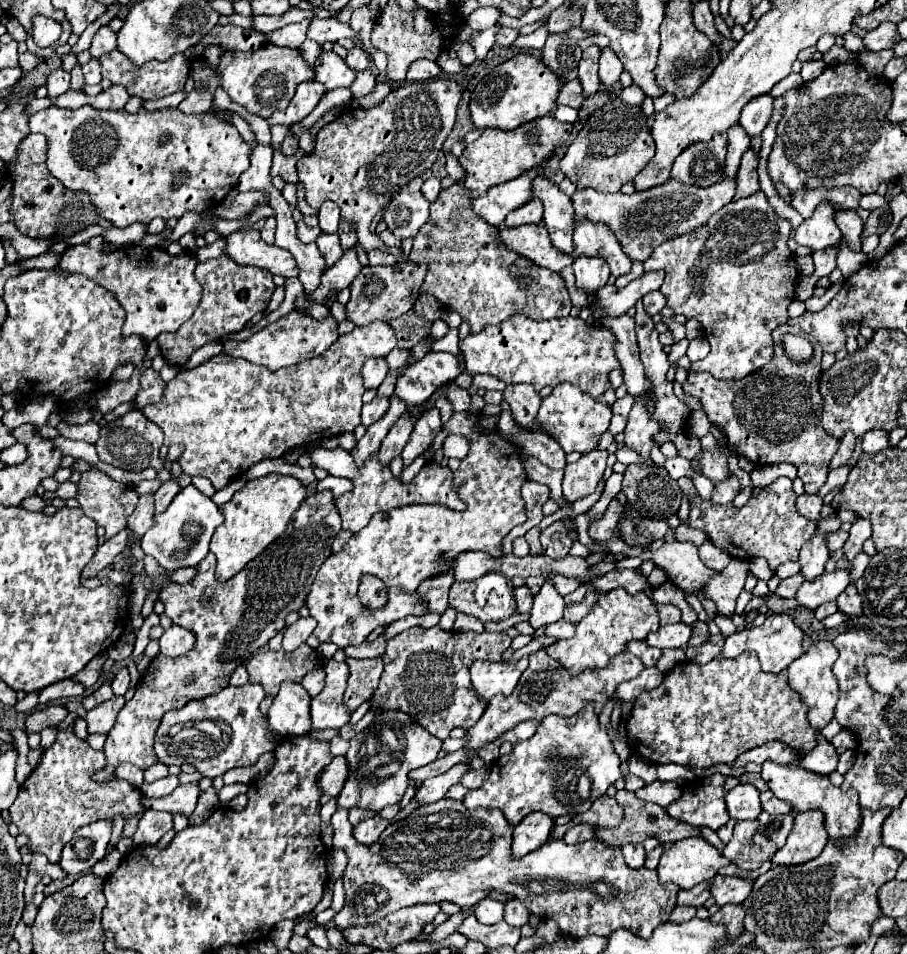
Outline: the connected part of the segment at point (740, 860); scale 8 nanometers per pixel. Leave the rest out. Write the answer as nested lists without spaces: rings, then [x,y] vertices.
[[[748,820],[736,822],[734,836],[722,852],[726,858],[730,858],[730,866],[722,868],[720,874],[754,880],[762,874],[764,866],[770,868],[770,860],[776,852],[776,846],[756,832],[756,820]]]

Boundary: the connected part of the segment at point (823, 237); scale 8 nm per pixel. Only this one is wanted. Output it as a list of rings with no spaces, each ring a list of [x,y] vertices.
[[[830,202],[818,204],[814,214],[808,220],[804,220],[794,234],[794,240],[800,246],[810,248],[812,252],[828,248],[836,244],[840,238],[842,238],[842,232],[834,224],[834,208]]]

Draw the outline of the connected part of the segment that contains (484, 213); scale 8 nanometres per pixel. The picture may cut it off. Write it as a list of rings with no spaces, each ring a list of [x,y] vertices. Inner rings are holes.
[[[534,168],[528,174],[514,178],[510,182],[492,186],[484,196],[472,198],[472,210],[476,216],[484,218],[492,226],[504,224],[504,218],[508,212],[516,210],[520,204],[528,202],[532,198],[532,178],[542,170]]]

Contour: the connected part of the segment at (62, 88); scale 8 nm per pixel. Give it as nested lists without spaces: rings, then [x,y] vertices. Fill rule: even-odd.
[[[56,68],[56,70],[48,76],[46,88],[48,88],[48,96],[50,96],[50,98],[64,94],[64,92],[70,88],[70,72],[66,72],[64,68]]]

